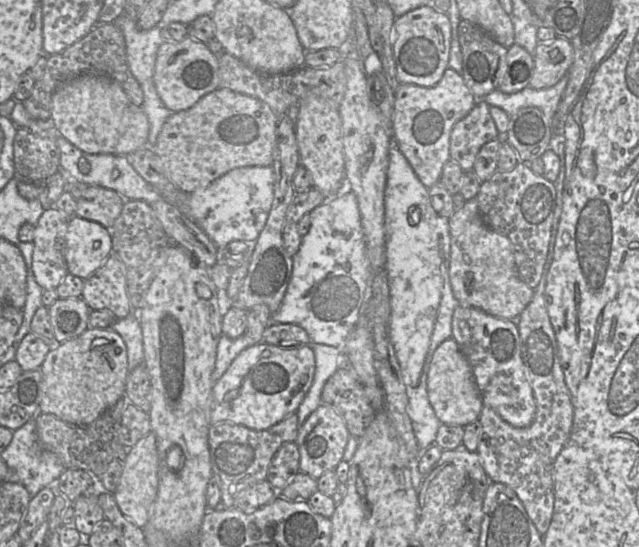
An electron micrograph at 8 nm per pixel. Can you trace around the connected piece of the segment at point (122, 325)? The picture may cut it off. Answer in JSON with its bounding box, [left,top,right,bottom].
[111,313,144,370]

